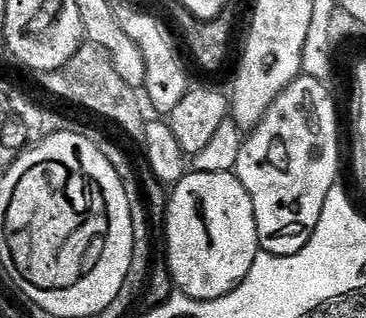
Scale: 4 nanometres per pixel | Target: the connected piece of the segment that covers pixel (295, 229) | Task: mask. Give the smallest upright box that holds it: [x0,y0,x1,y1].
[235,74,341,255]

